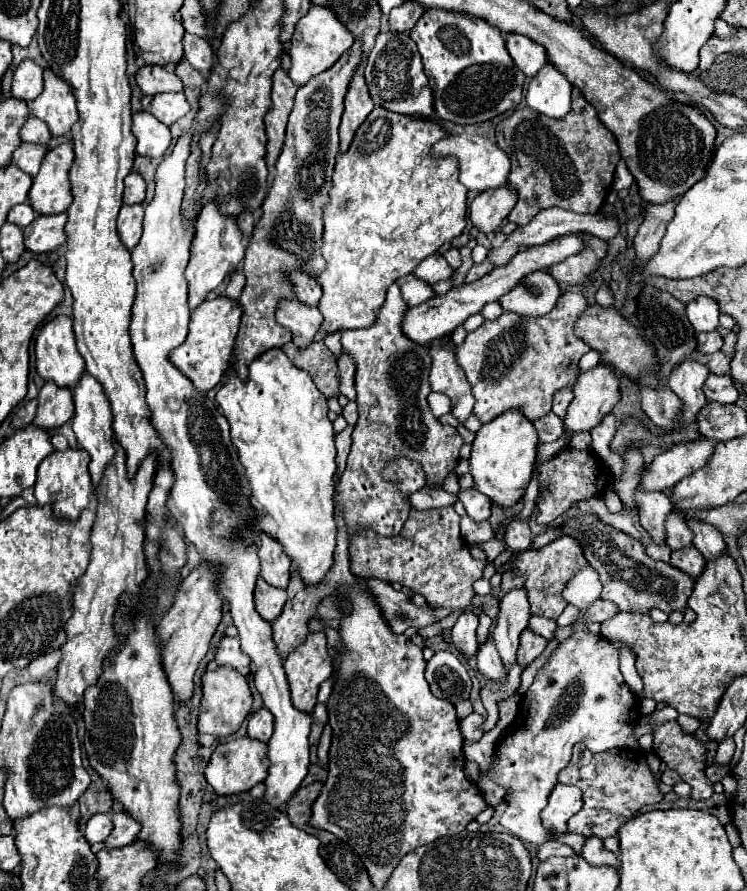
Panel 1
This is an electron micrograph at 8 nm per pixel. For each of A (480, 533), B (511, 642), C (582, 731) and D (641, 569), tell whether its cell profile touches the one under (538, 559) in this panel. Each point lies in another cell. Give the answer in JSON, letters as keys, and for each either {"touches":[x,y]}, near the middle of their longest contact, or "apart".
{"A":"apart","B":{"touches":[528,600]},"C":{"touches":[569,582]},"D":{"touches":[578,543]}}

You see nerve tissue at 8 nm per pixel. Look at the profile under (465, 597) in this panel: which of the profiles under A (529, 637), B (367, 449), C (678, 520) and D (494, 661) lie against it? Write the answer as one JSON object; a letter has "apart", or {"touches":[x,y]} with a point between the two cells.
{"A":"apart","B":{"touches":[382,534]},"C":"apart","D":"apart"}

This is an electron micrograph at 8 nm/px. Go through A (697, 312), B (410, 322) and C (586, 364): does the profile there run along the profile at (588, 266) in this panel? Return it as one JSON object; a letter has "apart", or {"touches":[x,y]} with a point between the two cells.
{"A":"apart","B":{"touches":[569,255]},"C":"apart"}

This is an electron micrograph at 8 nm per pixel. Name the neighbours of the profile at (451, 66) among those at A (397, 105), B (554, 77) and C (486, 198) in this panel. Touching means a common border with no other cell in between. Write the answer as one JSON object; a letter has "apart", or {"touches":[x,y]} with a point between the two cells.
{"A":{"touches":[423,70]},"B":{"touches":[541,69]},"C":"apart"}

